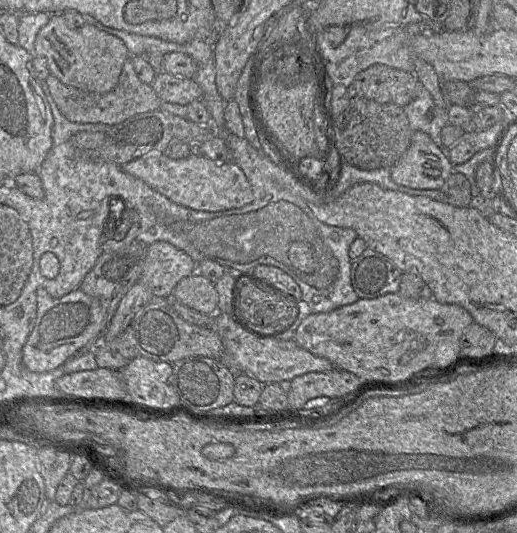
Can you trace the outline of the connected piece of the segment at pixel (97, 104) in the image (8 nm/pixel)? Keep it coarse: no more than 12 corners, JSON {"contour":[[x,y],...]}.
{"contour":[[131,57],[116,86],[94,94],[50,75],[45,80],[70,122],[113,126],[159,110]]}

